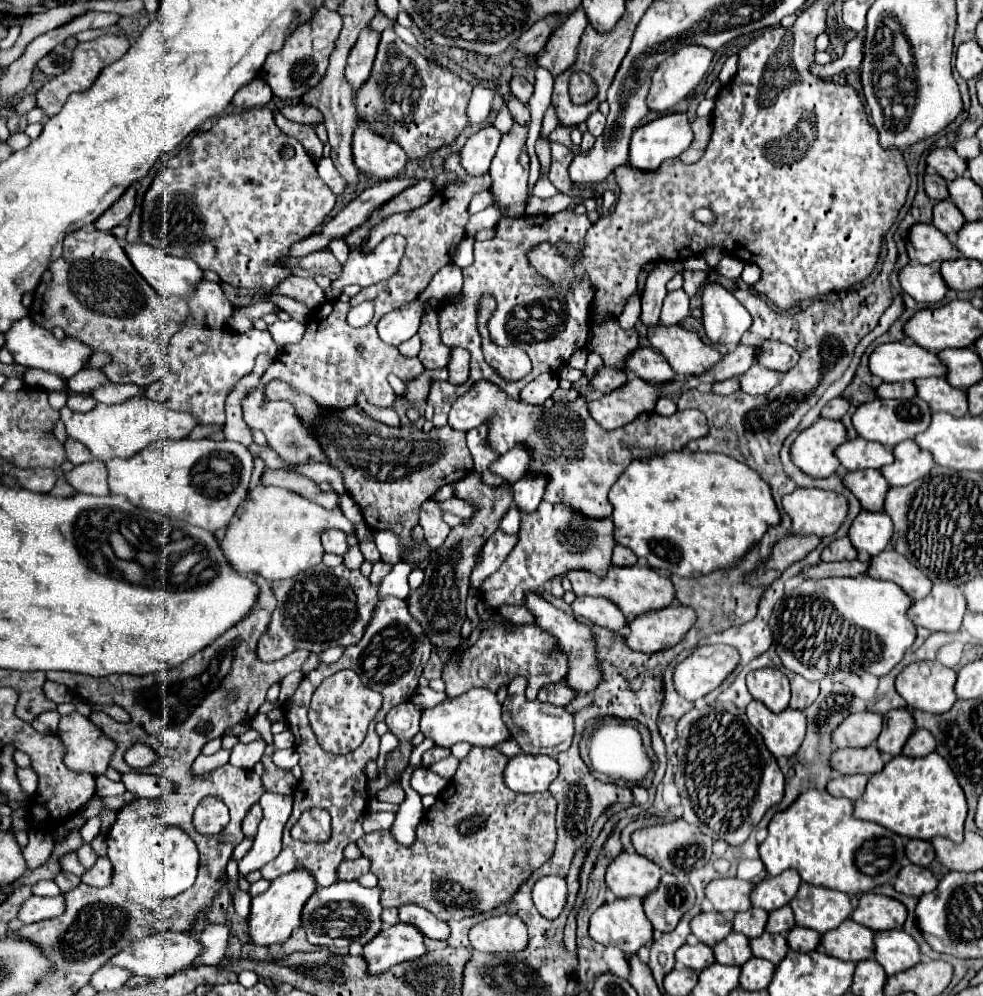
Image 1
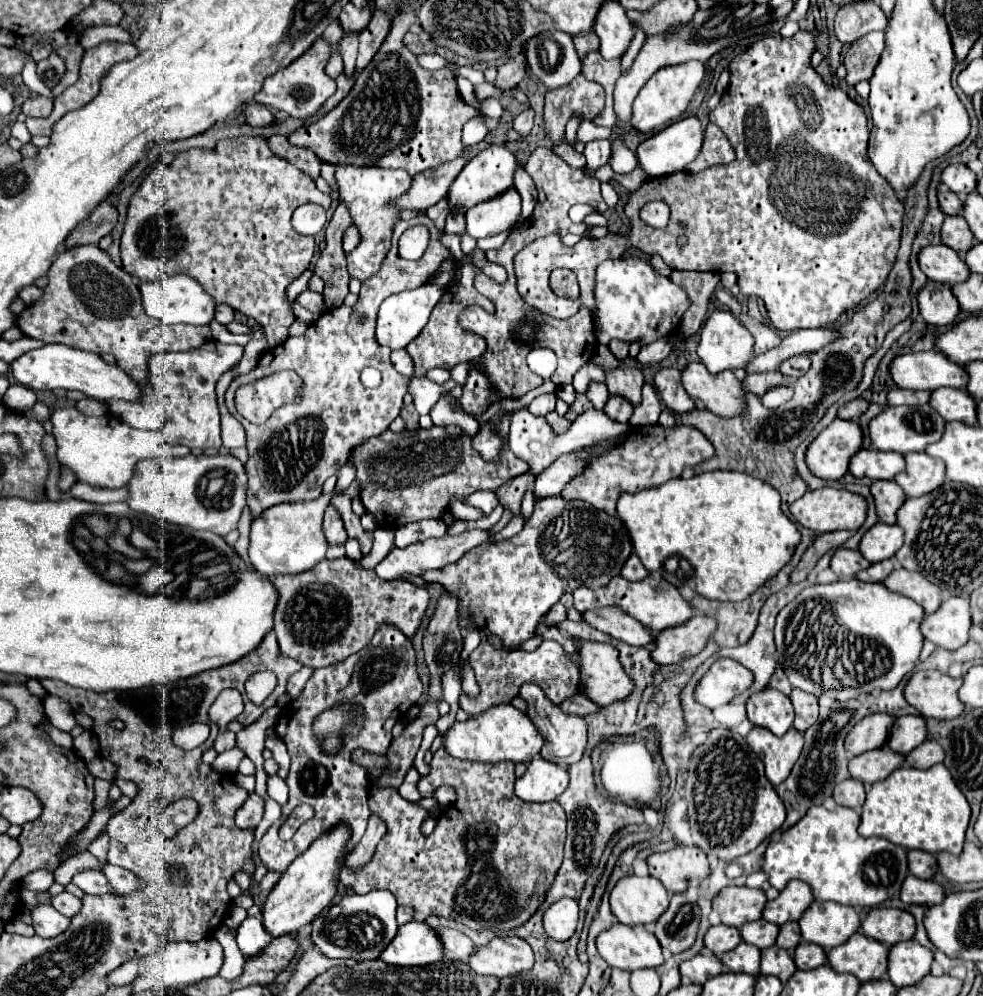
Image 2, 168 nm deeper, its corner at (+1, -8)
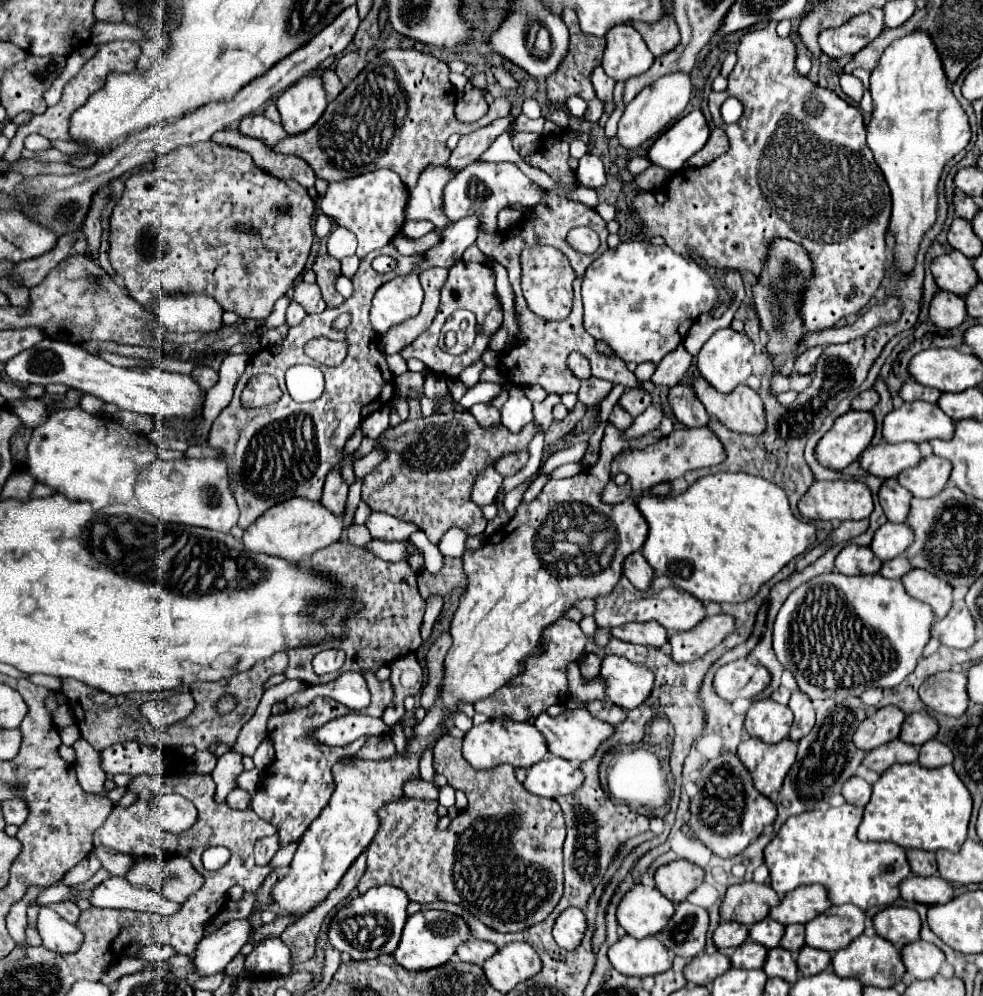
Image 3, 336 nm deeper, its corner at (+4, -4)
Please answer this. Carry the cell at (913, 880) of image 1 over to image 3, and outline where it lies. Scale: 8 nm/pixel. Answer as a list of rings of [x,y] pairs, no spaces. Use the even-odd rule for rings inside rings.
[[[910,874],[902,884],[900,884],[900,894],[908,902],[920,902],[920,904],[944,904],[954,898],[954,890],[950,882],[946,882],[940,876],[930,876],[922,878],[916,874]]]

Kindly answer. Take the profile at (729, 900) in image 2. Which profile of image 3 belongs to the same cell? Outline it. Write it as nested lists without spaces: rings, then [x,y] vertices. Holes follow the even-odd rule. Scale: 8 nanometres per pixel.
[[[742,882],[728,888],[722,904],[720,916],[724,922],[740,922],[744,926],[752,926],[764,920],[772,906],[780,902],[778,894],[766,886],[756,882]]]

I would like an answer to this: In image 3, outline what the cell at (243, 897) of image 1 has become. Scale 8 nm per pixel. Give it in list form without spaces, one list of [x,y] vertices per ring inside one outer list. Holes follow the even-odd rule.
[[[264,938],[254,950],[246,956],[246,968],[256,974],[282,974],[288,976],[292,972],[288,946],[280,942],[280,938]]]

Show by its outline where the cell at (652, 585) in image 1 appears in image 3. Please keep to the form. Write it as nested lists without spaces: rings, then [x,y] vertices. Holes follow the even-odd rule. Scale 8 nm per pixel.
[[[622,576],[620,582],[616,584],[612,594],[606,596],[596,596],[596,610],[594,610],[594,620],[598,626],[624,626],[628,622],[648,622],[648,620],[656,620],[660,622],[668,632],[682,632],[682,630],[690,630],[694,628],[704,616],[704,606],[700,600],[696,600],[696,596],[690,596],[686,590],[676,588],[676,586],[666,586],[658,592],[640,592],[638,588],[632,586],[632,582]]]

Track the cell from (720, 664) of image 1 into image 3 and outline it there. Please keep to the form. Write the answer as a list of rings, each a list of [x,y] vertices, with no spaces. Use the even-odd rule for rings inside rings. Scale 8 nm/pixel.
[[[748,658],[728,662],[720,666],[714,674],[714,692],[732,702],[736,698],[754,698],[770,682],[770,674],[764,666],[754,666]]]

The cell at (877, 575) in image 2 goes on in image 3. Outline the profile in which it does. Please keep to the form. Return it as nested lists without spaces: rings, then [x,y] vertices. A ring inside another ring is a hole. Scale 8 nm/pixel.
[[[898,556],[898,558],[894,558],[894,560],[884,562],[882,568],[880,568],[880,574],[882,574],[884,578],[902,578],[904,572],[908,572],[910,568],[912,568],[912,566],[908,564],[906,556]]]

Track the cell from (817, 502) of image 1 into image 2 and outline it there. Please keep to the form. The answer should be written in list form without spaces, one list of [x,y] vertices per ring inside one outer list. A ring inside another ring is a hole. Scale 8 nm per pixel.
[[[819,488],[809,490],[805,496],[801,496],[797,502],[791,504],[791,514],[795,520],[819,534],[833,532],[833,530],[859,530],[867,518],[867,500],[859,494],[853,494],[849,490],[837,490],[837,488]]]

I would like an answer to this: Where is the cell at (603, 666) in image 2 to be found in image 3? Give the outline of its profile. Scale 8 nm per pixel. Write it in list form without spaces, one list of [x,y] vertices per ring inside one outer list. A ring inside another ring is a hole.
[[[604,656],[600,676],[606,682],[606,698],[626,710],[642,704],[650,696],[654,682],[650,670],[620,656]]]

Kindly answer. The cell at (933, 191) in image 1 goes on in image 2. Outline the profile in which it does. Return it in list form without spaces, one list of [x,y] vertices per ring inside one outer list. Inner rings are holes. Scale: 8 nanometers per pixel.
[[[939,188],[939,204],[941,210],[945,214],[961,214],[963,210],[963,200],[959,196],[955,196],[955,192],[951,192],[949,188]]]

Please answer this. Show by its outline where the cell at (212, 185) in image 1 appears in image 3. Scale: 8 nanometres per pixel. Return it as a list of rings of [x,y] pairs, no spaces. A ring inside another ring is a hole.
[[[212,140],[208,142],[196,142],[190,146],[180,146],[168,154],[164,154],[162,158],[158,158],[156,166],[152,170],[140,170],[136,174],[132,174],[126,180],[126,188],[124,194],[120,198],[120,202],[116,204],[112,218],[110,218],[110,262],[114,266],[114,270],[118,274],[124,276],[124,286],[130,292],[130,296],[142,304],[146,310],[154,308],[154,302],[160,296],[164,296],[166,292],[196,292],[196,294],[206,294],[212,296],[224,310],[236,312],[240,318],[254,318],[254,320],[266,320],[272,314],[272,308],[276,304],[278,298],[282,298],[288,288],[294,284],[294,280],[304,272],[310,248],[312,248],[312,212],[314,212],[314,200],[310,198],[308,190],[304,186],[300,186],[296,180],[282,180],[276,178],[264,170],[260,170],[252,156],[248,152],[242,152],[238,148],[232,146],[222,146],[216,144]]]

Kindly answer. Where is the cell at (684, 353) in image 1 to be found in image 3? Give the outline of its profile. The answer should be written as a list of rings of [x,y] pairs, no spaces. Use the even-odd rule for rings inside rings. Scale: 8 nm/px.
[[[696,378],[692,388],[706,412],[718,418],[726,428],[744,434],[760,434],[764,430],[764,406],[752,388],[740,384],[730,394],[722,394],[704,378]]]

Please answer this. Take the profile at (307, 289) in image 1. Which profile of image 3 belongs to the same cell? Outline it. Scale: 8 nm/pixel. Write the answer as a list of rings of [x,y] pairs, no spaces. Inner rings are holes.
[[[306,282],[296,284],[292,298],[294,298],[294,302],[302,304],[302,308],[304,308],[308,314],[312,314],[312,312],[322,312],[322,310],[326,308],[318,284],[306,284]]]

